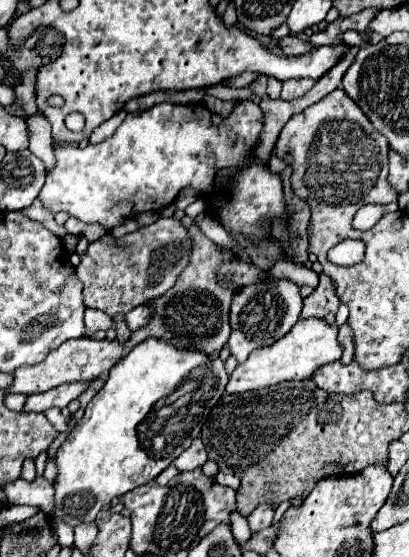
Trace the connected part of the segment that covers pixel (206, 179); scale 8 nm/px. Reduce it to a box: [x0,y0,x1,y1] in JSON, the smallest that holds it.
[38,100,286,238]

